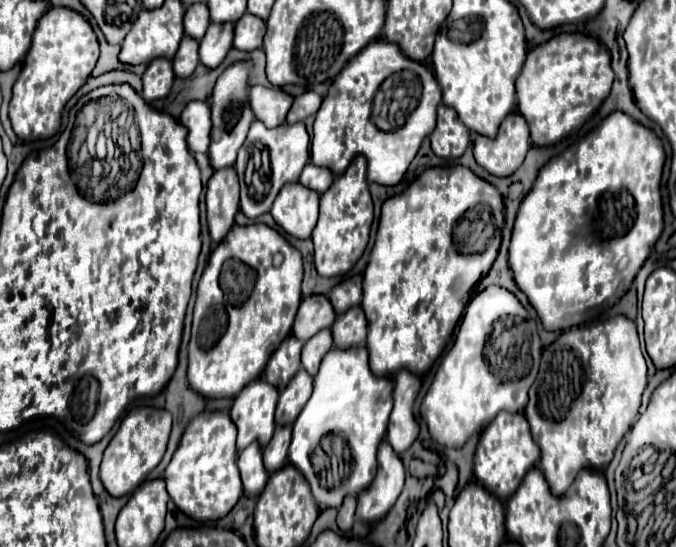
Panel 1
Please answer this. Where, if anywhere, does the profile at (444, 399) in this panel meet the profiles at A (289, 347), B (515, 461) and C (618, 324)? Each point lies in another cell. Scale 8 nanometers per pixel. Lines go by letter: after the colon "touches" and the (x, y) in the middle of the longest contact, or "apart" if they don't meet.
A: apart
B: touches (497, 414)
C: touches (528, 395)

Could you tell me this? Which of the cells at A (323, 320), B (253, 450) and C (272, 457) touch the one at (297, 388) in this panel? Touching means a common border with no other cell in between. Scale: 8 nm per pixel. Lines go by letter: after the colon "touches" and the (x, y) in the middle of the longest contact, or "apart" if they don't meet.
A: apart
B: apart
C: touches (283, 424)

